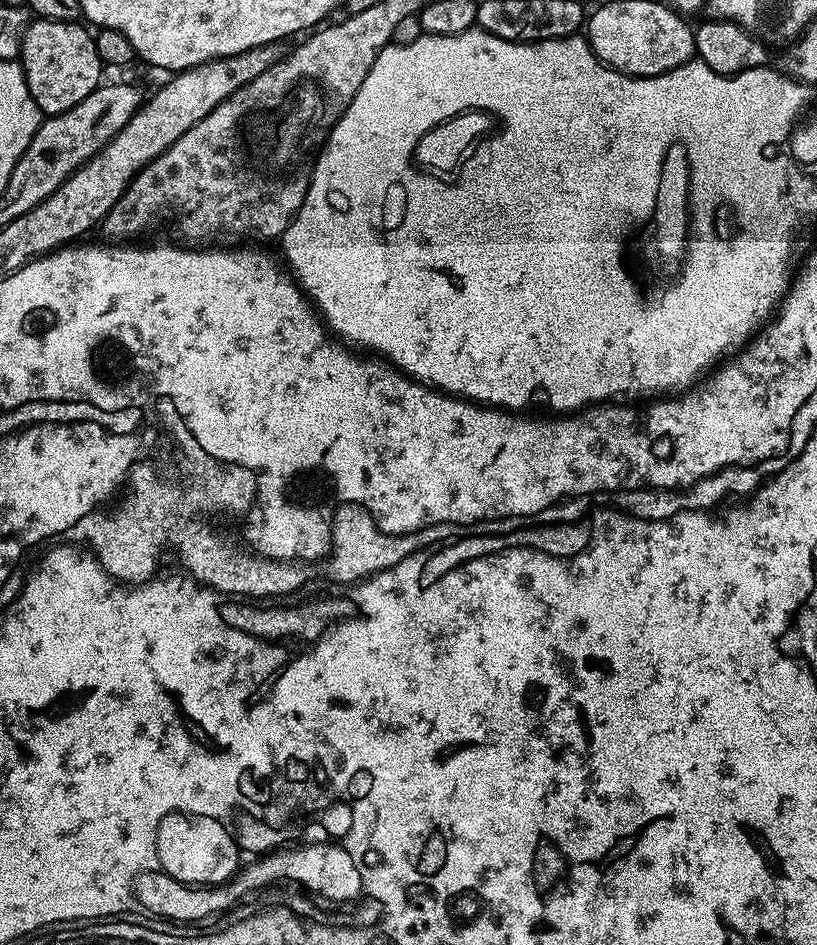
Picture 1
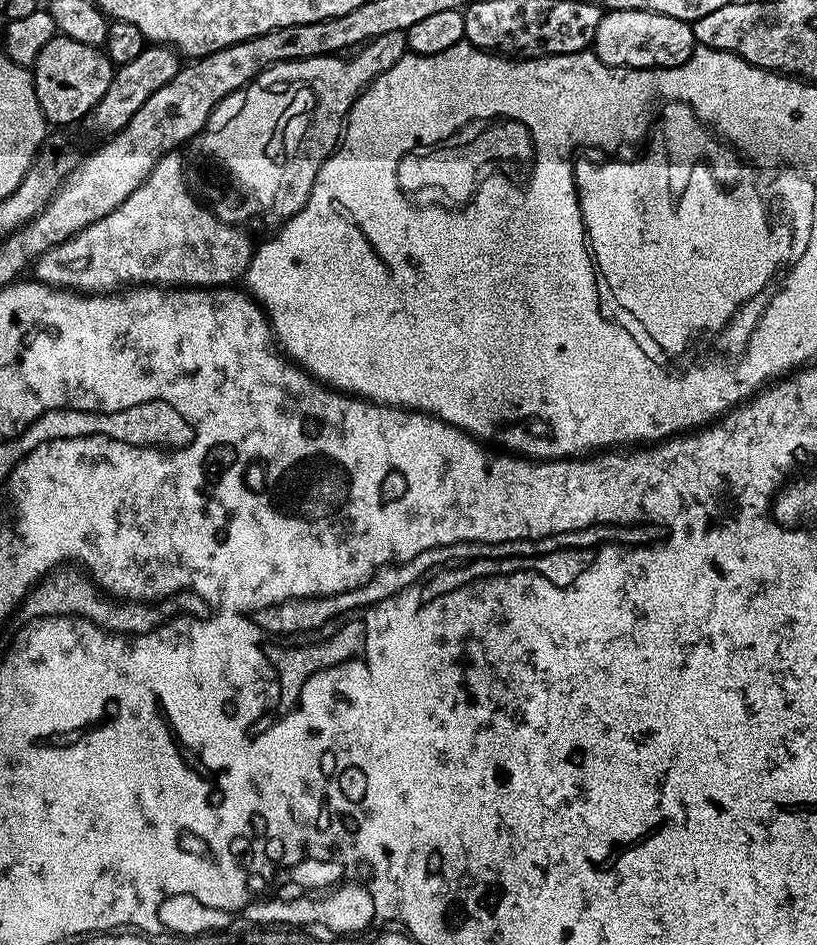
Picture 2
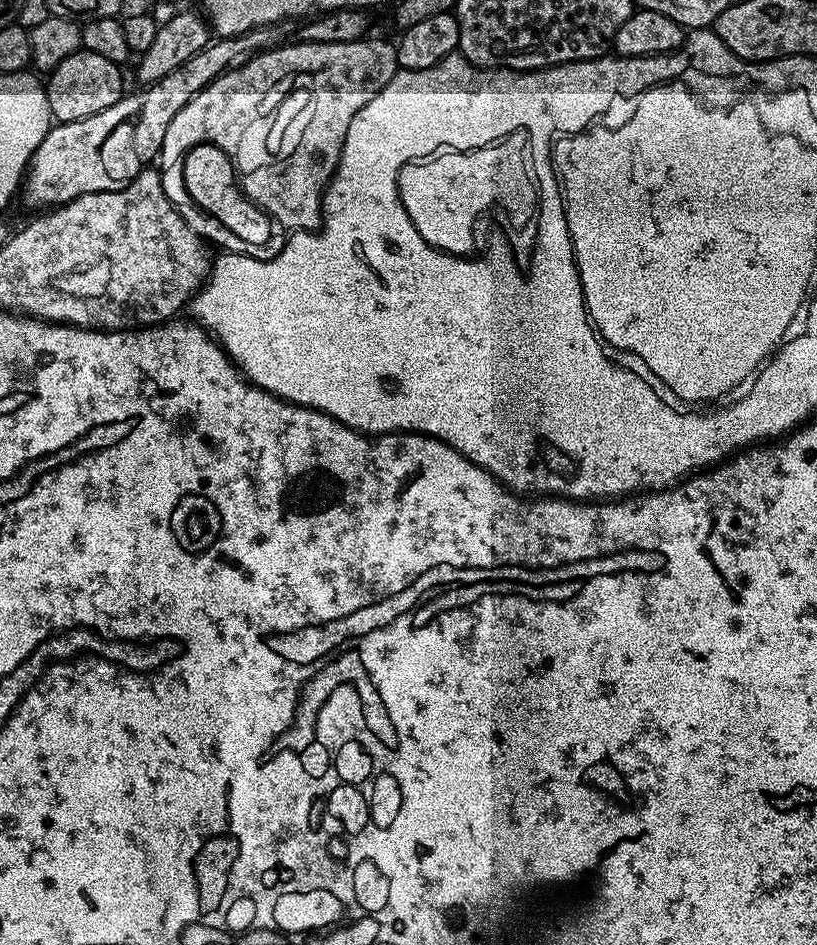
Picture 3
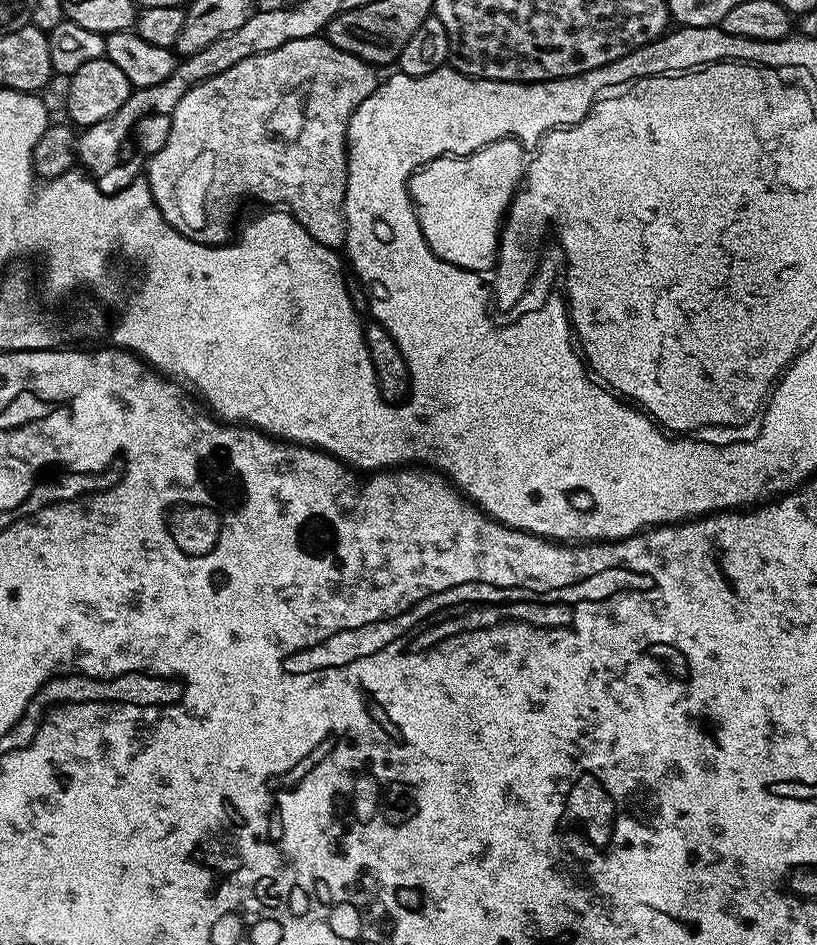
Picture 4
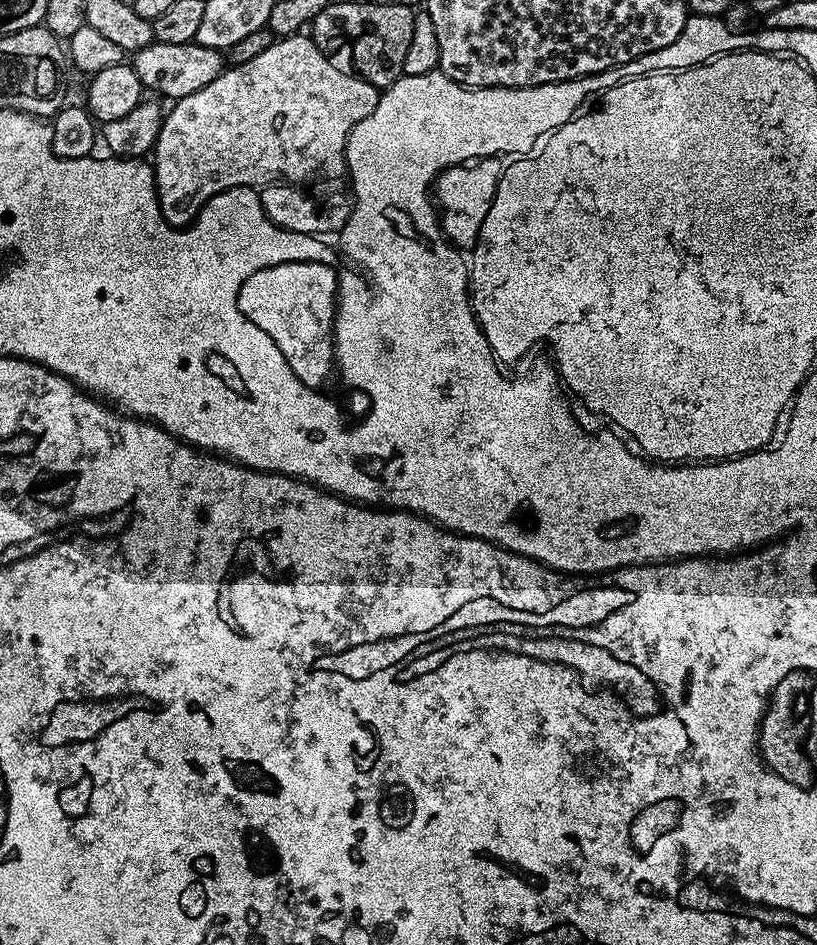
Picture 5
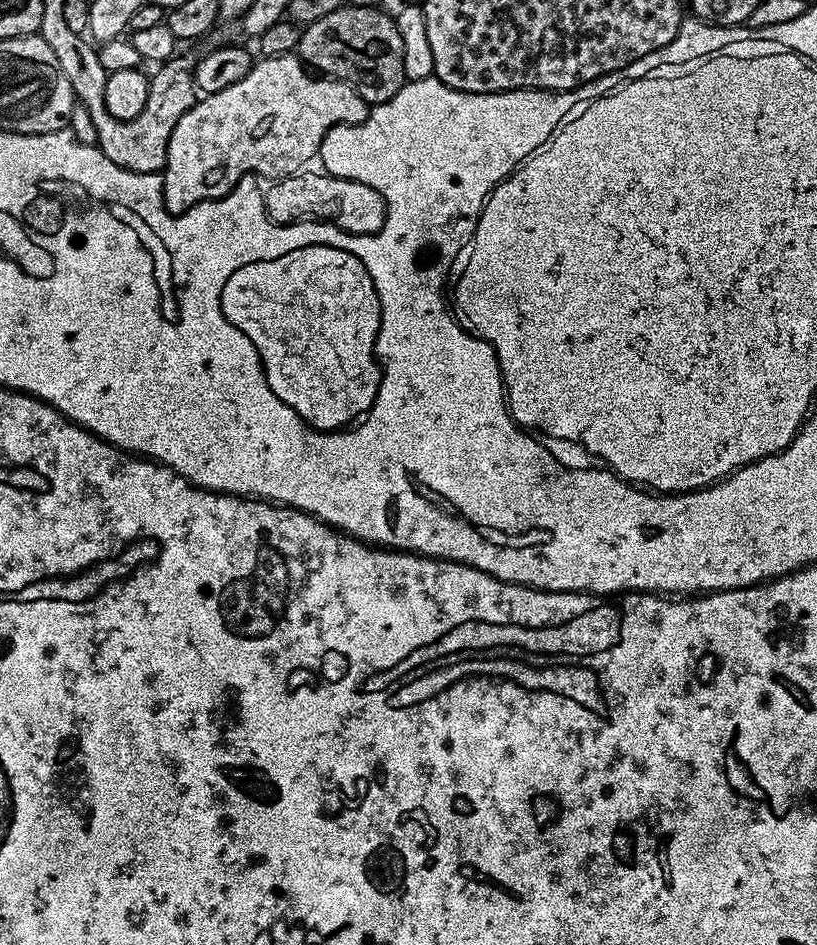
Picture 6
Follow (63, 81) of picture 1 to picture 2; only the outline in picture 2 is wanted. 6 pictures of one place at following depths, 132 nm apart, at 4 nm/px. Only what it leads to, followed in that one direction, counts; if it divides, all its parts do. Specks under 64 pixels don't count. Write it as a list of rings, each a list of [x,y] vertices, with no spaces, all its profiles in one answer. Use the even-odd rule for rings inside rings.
[[[57,34],[50,42],[46,42],[42,54],[38,54],[35,68],[31,69],[32,81],[38,94],[38,106],[42,106],[42,114],[49,125],[79,125],[94,106],[110,90],[114,65],[100,48],[86,46],[82,42],[74,42],[74,38],[66,38]]]

